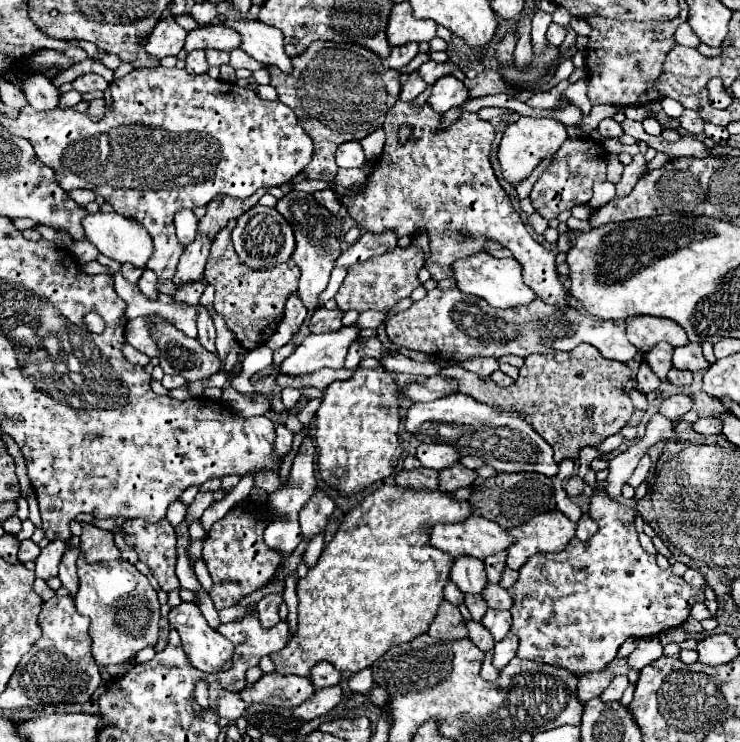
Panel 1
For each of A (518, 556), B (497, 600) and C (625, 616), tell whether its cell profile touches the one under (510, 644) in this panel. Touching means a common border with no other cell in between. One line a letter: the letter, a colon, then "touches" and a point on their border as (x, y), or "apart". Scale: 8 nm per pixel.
A: apart
B: apart
C: touches (518, 641)

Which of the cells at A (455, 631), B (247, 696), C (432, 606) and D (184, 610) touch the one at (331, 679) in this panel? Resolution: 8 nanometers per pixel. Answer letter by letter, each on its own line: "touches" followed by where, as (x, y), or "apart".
A: apart
B: touches (311, 682)
C: touches (324, 661)
D: apart

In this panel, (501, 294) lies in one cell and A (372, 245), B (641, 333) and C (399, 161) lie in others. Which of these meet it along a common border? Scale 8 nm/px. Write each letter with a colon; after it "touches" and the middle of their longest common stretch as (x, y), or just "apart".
A: apart
B: apart
C: touches (522, 277)

